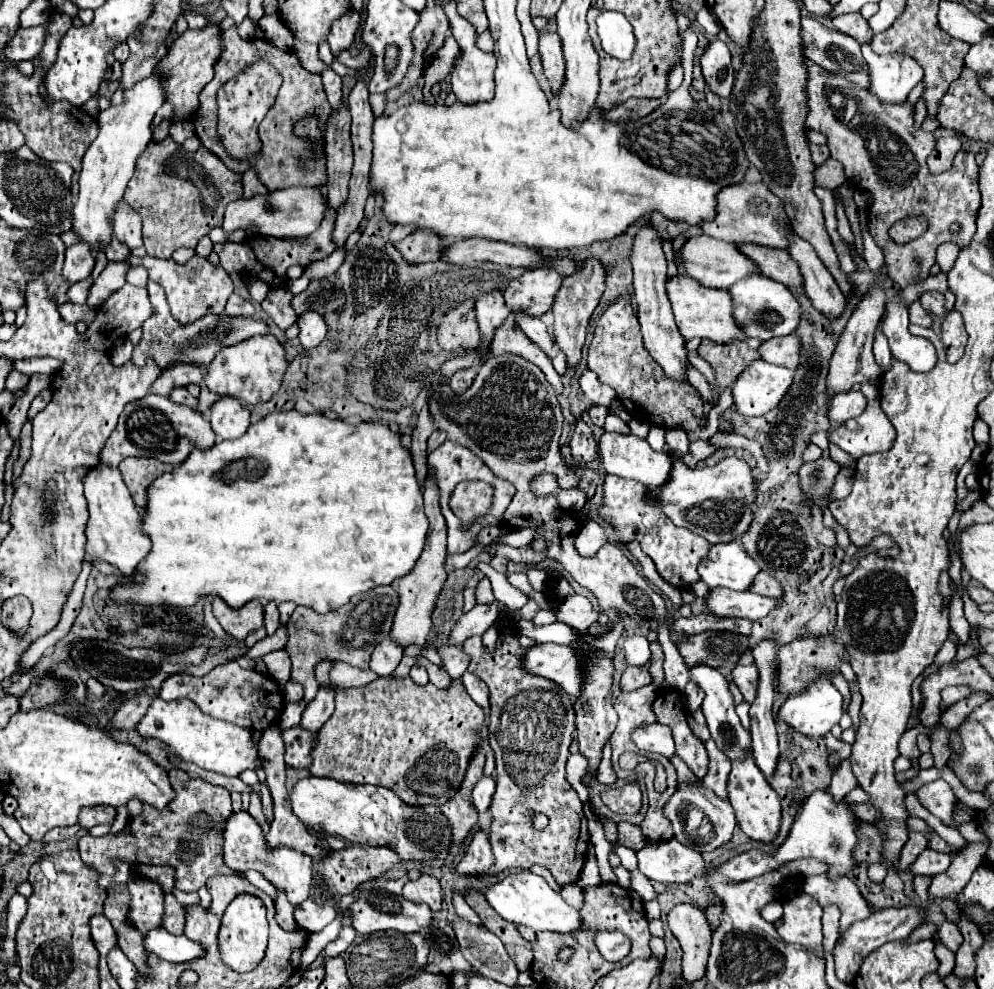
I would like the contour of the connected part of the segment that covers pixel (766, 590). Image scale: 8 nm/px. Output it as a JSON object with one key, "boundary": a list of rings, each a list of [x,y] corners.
{"boundary":[[[760,571],[756,575],[754,583],[750,585],[750,591],[758,593],[758,595],[766,595],[766,597],[782,597],[782,585],[780,585],[780,581],[776,581],[766,571]]]}

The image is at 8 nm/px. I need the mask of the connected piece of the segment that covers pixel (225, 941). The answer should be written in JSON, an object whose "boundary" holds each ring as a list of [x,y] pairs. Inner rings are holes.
{"boundary":[[[238,895],[226,909],[222,929],[220,929],[220,953],[222,961],[238,971],[252,971],[264,959],[264,951],[268,945],[268,921],[266,921],[266,907],[258,897],[252,895]]]}

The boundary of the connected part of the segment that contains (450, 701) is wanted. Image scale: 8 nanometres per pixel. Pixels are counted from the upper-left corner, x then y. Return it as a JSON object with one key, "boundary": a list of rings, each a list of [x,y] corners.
{"boundary":[[[382,677],[382,693],[380,689],[376,687],[380,681],[372,681],[370,684],[364,687],[354,687],[354,689],[340,689],[335,694],[335,711],[332,717],[324,723],[324,727],[318,731],[318,745],[314,749],[314,761],[312,761],[312,767],[310,767],[310,775],[314,777],[330,777],[330,779],[336,779],[336,781],[342,781],[342,783],[370,783],[370,785],[380,785],[380,787],[386,787],[386,789],[392,789],[394,793],[398,793],[398,797],[410,805],[444,805],[454,793],[456,789],[462,785],[464,781],[464,775],[466,775],[466,769],[468,769],[468,763],[470,763],[470,757],[478,751],[480,747],[480,731],[484,727],[484,711],[482,707],[478,707],[470,695],[466,693],[466,689],[462,687],[462,683],[456,679],[454,685],[450,689],[438,689],[434,687],[432,683],[420,687],[420,685],[414,685],[414,681],[410,677]]]}

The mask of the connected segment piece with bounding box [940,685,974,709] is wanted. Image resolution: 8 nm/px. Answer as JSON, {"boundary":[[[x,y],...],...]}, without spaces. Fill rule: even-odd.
{"boundary":[[[950,687],[950,689],[944,689],[940,695],[942,695],[942,701],[940,701],[940,709],[950,709],[954,703],[970,697],[974,691],[970,691],[968,687]]]}

